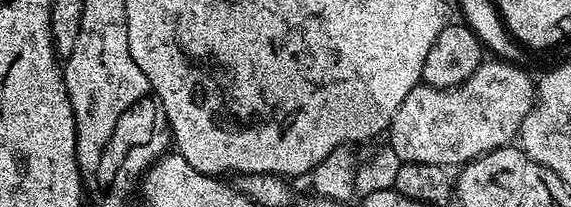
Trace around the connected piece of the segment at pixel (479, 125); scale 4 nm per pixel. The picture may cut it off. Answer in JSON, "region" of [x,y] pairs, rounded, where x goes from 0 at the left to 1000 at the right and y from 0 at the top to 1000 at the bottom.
{"region":[[[844,300],[842,319],[832,333],[832,353],[825,353],[825,372],[818,372],[818,391],[811,391],[800,420],[785,420],[772,440],[767,420],[734,411],[727,430],[720,430],[720,449],[713,449],[713,469],[706,469],[706,507],[699,507],[699,527],[692,546],[692,565],[685,585],[678,638],[680,705],[702,763],[704,787],[739,787],[741,797],[769,797],[781,816],[800,816],[820,787],[823,768],[837,768],[842,749],[849,749],[870,710],[897,696],[907,667],[916,565],[923,565],[923,546],[930,546],[937,493],[937,382],[935,367],[926,367],[923,348],[911,343],[905,314],[900,314],[897,300],[863,300],[870,304]]]}

